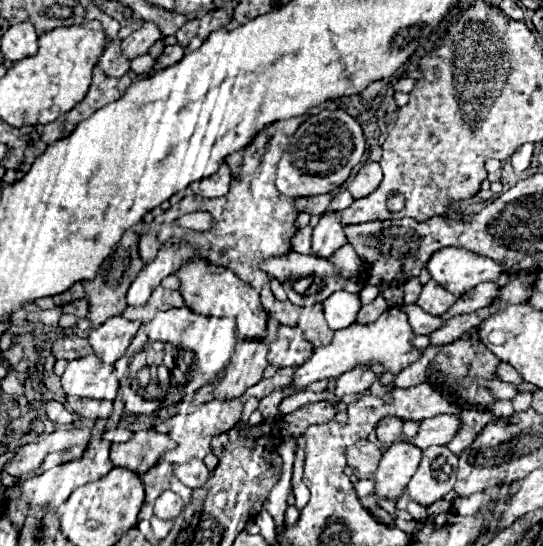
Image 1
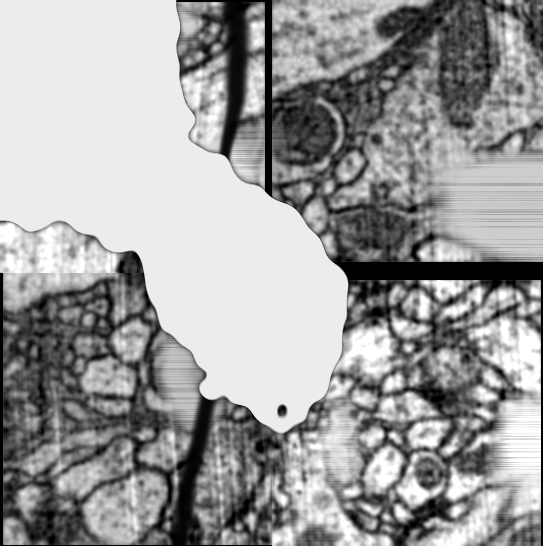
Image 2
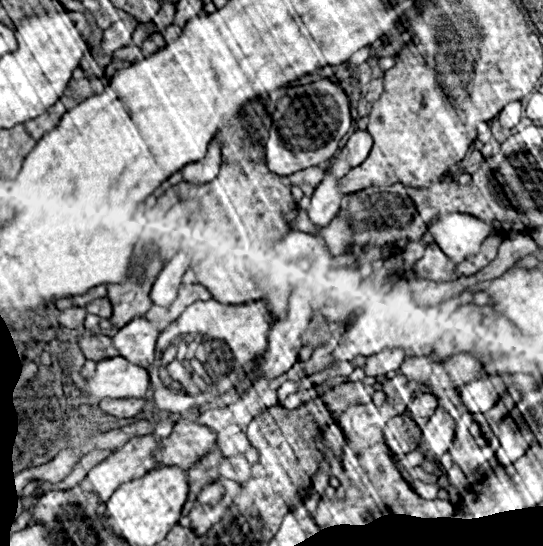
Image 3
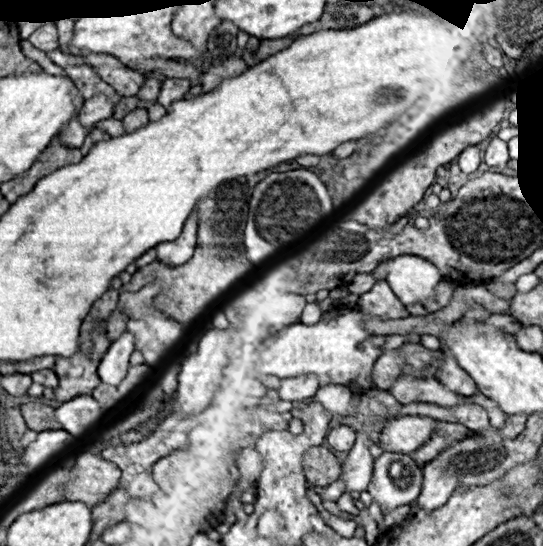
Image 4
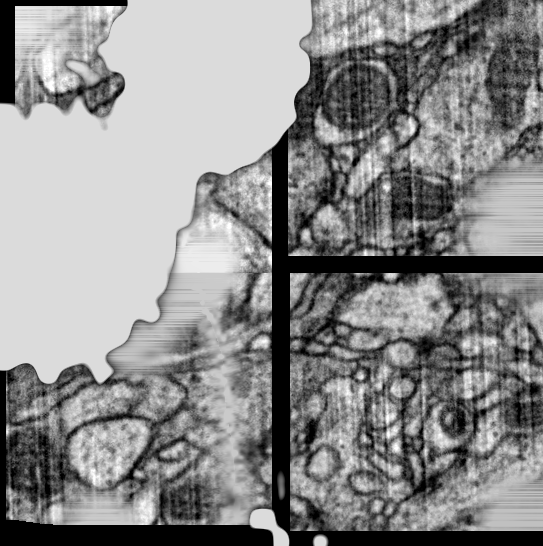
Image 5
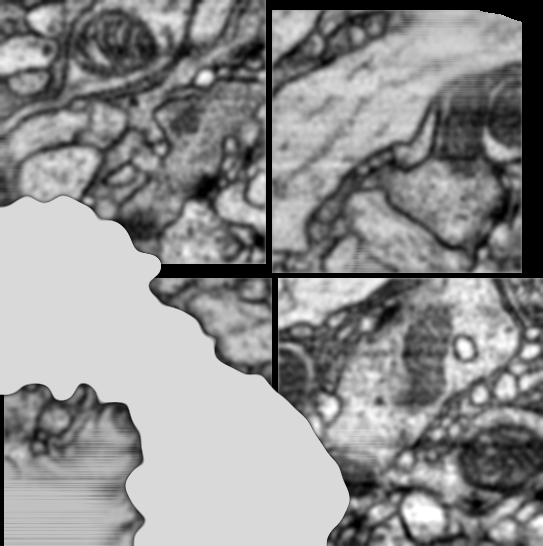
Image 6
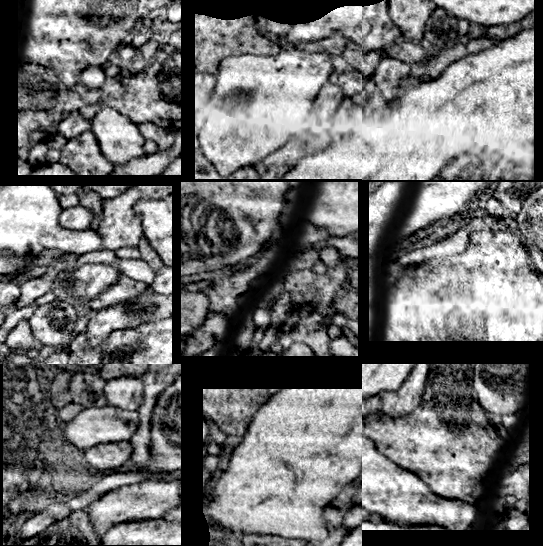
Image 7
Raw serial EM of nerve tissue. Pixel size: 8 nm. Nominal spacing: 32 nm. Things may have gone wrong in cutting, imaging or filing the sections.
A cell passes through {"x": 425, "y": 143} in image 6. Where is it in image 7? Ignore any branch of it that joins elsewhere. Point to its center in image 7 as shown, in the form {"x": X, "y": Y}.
{"x": 396, "y": 403}

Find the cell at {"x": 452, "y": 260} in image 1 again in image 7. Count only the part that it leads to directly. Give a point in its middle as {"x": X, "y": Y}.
{"x": 120, "y": 140}

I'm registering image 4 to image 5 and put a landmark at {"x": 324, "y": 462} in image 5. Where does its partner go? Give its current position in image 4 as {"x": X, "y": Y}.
{"x": 273, "y": 523}

